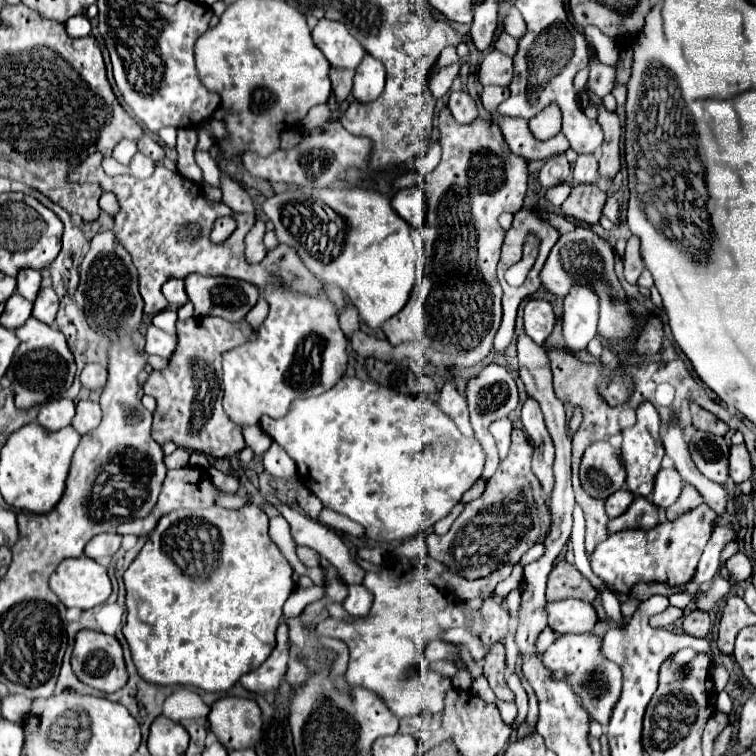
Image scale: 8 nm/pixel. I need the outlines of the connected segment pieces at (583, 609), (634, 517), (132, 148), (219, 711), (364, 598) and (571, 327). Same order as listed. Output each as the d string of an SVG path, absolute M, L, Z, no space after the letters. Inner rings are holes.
M583 600L549 602L547 612L549 612L549 626L557 634L593 632L595 624L599 622L595 608Z
M635 498L631 508L627 508L627 512L623 516L617 516L613 520L609 520L609 534L619 532L619 530L627 530L627 528L653 528L655 524L659 524L659 508L655 508L655 504L651 504L651 500L647 498Z
M121 140L115 146L115 150L113 150L113 158L117 158L123 164L127 164L135 156L135 152L137 152L137 142L133 142L133 140Z
M221 698L211 706L209 726L227 750L255 746L261 738L261 710L247 698Z
M359 584L349 586L349 596L343 602L343 608L351 616L363 616L367 610L371 610L371 604L373 604L373 596L371 596L371 592L367 592L367 588L363 588Z
M583 284L571 288L563 306L563 338L565 352L583 352L597 334L599 302L597 296Z

